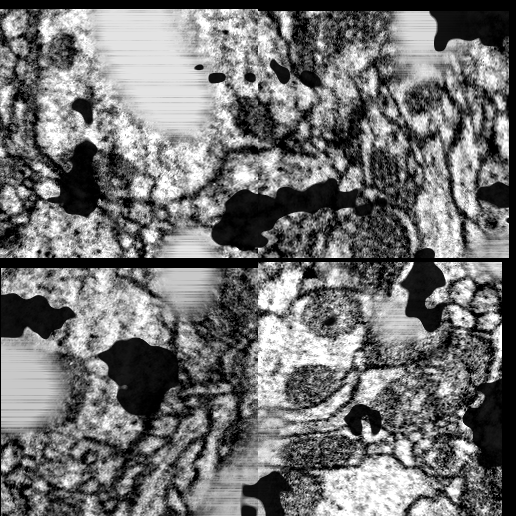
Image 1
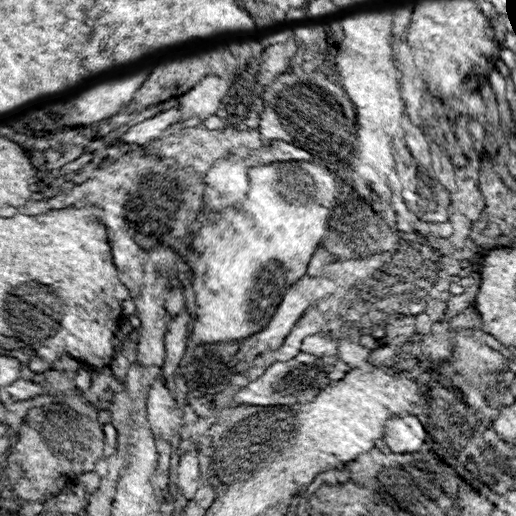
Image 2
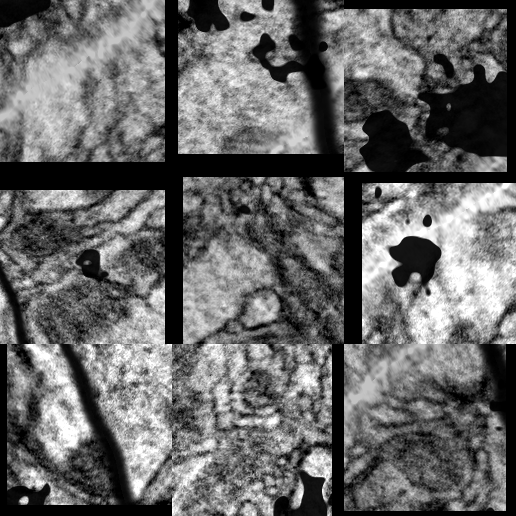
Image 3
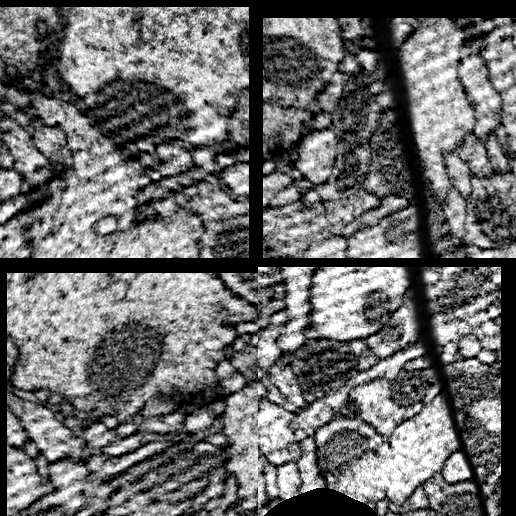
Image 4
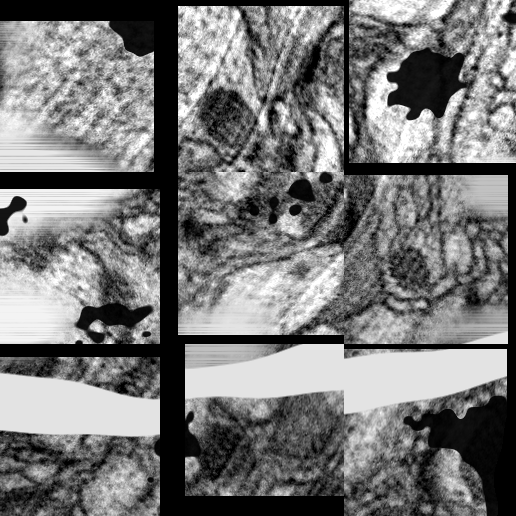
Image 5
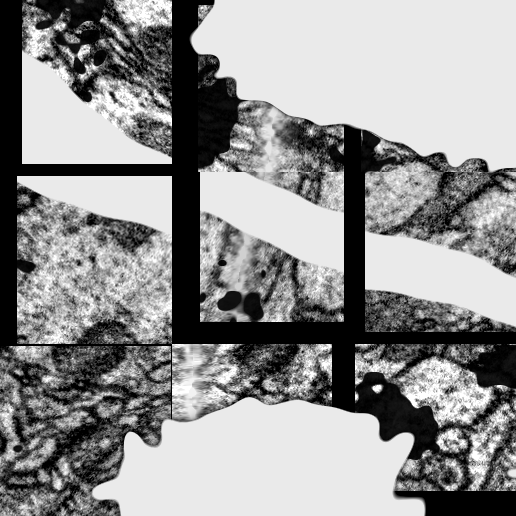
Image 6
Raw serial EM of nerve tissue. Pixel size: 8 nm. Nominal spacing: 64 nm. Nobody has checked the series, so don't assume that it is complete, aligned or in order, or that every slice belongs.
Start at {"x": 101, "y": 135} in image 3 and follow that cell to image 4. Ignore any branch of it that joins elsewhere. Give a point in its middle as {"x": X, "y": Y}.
{"x": 474, "y": 75}

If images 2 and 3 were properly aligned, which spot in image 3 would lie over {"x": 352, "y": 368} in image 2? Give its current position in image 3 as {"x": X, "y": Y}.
{"x": 211, "y": 235}

